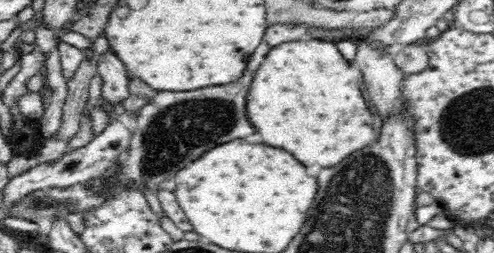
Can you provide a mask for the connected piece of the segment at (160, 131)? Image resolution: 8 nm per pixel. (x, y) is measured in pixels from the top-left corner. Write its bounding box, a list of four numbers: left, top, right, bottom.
[114,24,306,194]

